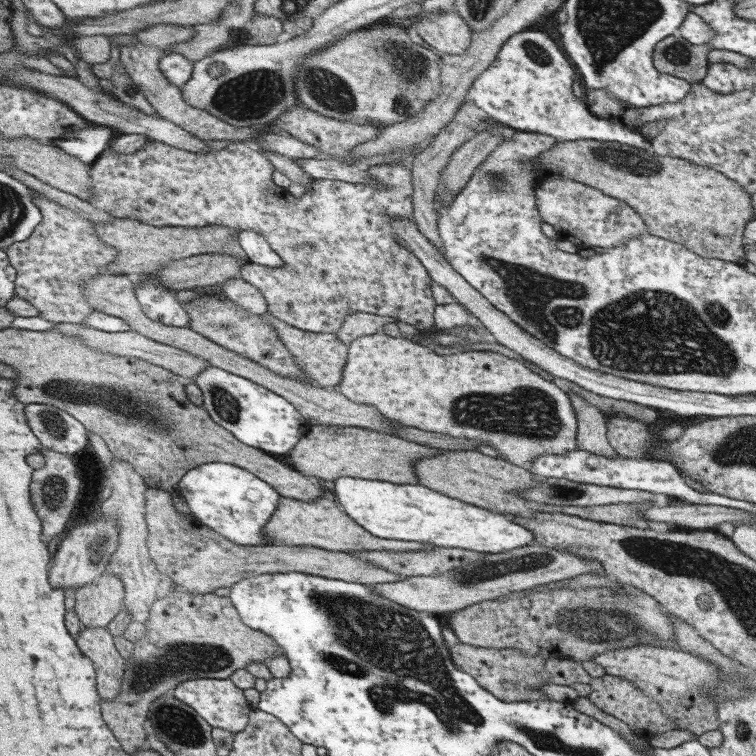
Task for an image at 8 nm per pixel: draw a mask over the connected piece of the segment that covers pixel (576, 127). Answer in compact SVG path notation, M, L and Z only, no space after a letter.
M523 30L509 36L509 40L499 48L493 64L471 82L463 96L463 104L475 104L487 112L487 122L499 124L511 132L549 134L561 142L585 138L597 142L619 142L637 150L647 150L649 142L637 130L591 116L585 104L573 98L571 84L573 68L563 58L561 50L543 32Z

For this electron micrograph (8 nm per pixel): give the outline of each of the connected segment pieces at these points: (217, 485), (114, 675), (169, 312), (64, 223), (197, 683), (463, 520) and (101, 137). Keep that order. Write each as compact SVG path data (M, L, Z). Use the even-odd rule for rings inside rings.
M209 462L185 474L175 494L177 492L187 500L189 508L193 510L191 516L195 522L209 526L211 530L229 538L229 542L235 542L239 546L277 544L275 538L265 536L263 528L271 514L275 514L281 496L273 486L269 486L269 482L257 478L257 474L253 474L251 470L227 462Z
M81 626L77 634L77 642L85 656L93 658L97 666L97 688L101 690L101 696L107 700L113 700L121 694L121 680L127 670L127 658L117 648L115 636L107 628L93 628L93 626Z
M145 282L137 288L137 300L143 306L143 314L149 320L161 322L171 328L189 328L191 318L185 306L173 298L175 290L161 288L155 282Z
M47 196L37 198L37 206L43 210L43 216L45 216L37 232L29 240L17 242L7 250L11 264L17 268L17 296L33 304L41 312L41 318L51 320L53 324L83 324L83 320L87 320L89 314L95 312L95 308L89 302L85 302L87 298L83 294L83 282L89 276L103 274L103 270L119 258L119 250L113 246L107 246L99 238L95 222L77 214L75 210L69 210L49 200Z
M211 678L189 680L189 682L183 682L177 690L173 690L173 696L193 706L197 714L203 716L213 728L221 728L233 734L249 728L249 722L251 722L249 716L253 714L253 708L245 698L243 688L239 688L231 678L229 680L211 680Z
M341 476L333 480L333 496L341 510L349 514L349 518L353 518L359 526L365 526L369 534L377 534L377 538L429 542L435 548L459 548L487 556L535 544L533 532L511 520L511 516L477 508L453 496L445 496L427 486L421 486L419 482L391 484L385 480Z
M89 124L89 128L81 130L69 130L63 138L51 142L65 150L67 154L79 158L85 164L95 164L111 146L113 140L119 136L119 132L111 126L97 126Z

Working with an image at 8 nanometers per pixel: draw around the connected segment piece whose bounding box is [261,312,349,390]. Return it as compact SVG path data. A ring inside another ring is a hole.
M267 312L261 316L261 320L265 320L265 324L269 324L273 328L273 332L277 334L277 340L281 342L281 346L285 346L285 350L291 356L291 360L301 368L299 378L315 384L317 388L321 386L323 390L333 390L335 386L341 386L343 366L347 364L349 346L339 342L335 334L323 334L323 332L321 334L309 334L309 332L297 330L293 326L287 326L287 324L271 318Z

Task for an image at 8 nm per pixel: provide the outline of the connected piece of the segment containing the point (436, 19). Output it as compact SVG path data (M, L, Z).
M421 10L419 16L413 16L409 20L411 24L407 28L413 28L421 36L421 40L427 42L439 54L463 54L471 46L471 28L455 10Z

